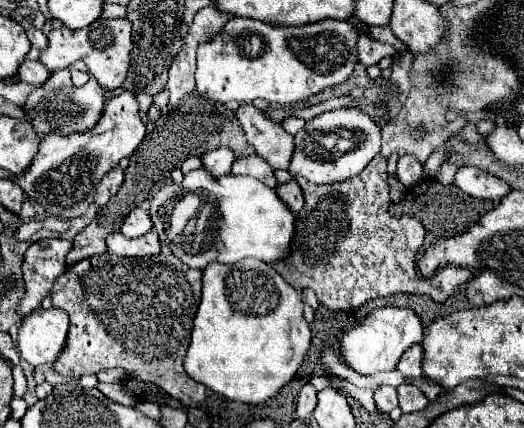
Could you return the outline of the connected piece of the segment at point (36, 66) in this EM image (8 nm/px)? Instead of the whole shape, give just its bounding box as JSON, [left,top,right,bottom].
[17,59,49,85]

